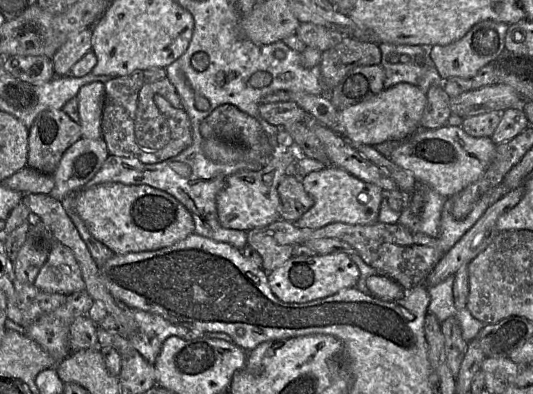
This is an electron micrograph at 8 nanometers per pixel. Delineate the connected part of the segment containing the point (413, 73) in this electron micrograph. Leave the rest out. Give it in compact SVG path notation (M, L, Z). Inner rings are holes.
M377 43L381 51L380 65L385 72L384 88L387 89L399 83L407 83L414 86L429 71L435 68L430 59L430 50L432 46L423 45L397 45L388 43ZM424 53L424 64L418 65L413 62L411 57L417 57L418 54Z

